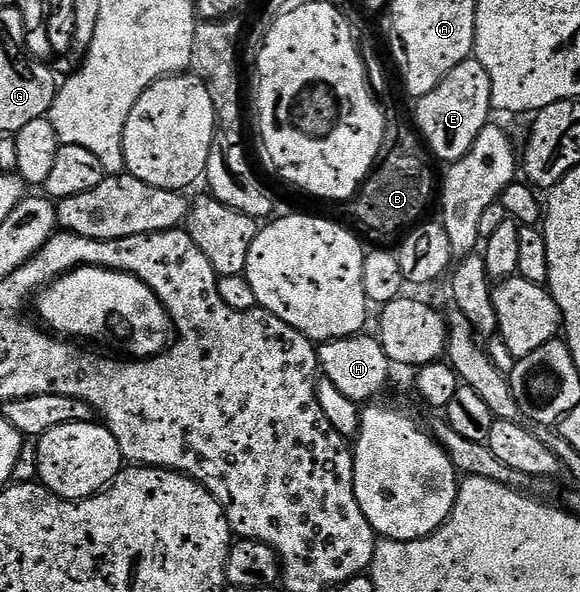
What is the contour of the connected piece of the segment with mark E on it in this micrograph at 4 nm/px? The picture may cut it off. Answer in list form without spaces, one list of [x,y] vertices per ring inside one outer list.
[[[470,56],[460,62],[439,85],[427,96],[416,99],[416,129],[432,157],[438,163],[452,164],[459,161],[467,152],[471,152],[471,144],[475,144],[475,136],[490,125],[493,101],[491,100],[491,76],[487,76],[487,68]]]

